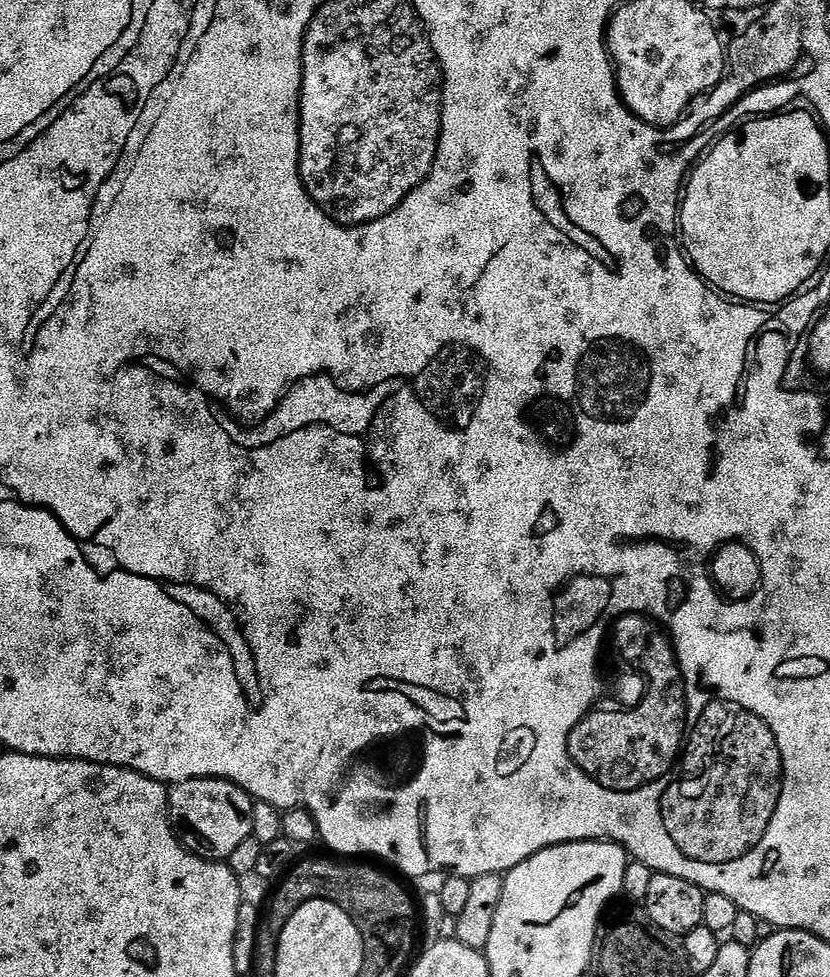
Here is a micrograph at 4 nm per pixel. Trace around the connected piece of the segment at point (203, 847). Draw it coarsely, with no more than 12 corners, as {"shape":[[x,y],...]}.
{"shape":[[231,780],[171,785],[190,852],[224,862],[252,835],[256,804]]}

